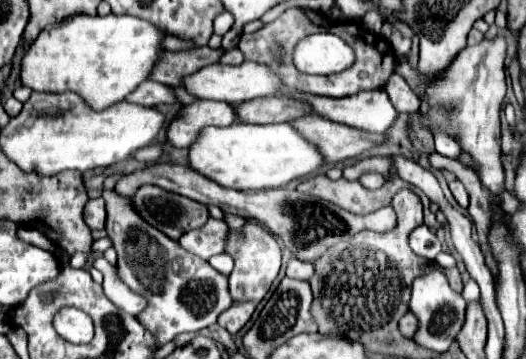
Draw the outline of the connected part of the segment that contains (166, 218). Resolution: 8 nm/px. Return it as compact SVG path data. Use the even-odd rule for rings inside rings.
M143 185L133 195L133 203L145 221L171 239L179 239L189 229L199 229L209 219L207 205L155 185Z

